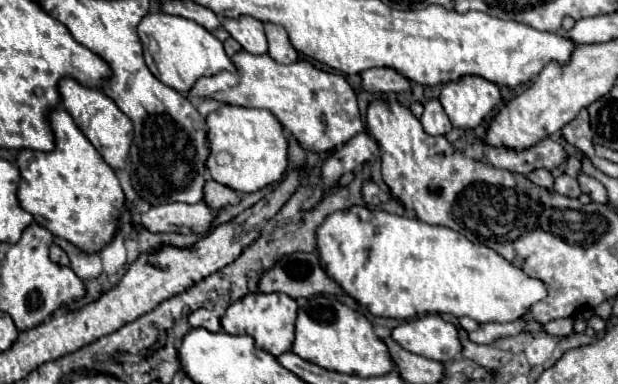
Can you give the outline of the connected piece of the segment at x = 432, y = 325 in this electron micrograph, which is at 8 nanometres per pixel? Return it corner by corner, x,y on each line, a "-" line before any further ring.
421,317
393,329
393,339
407,351
447,363
461,353
459,327
441,317

